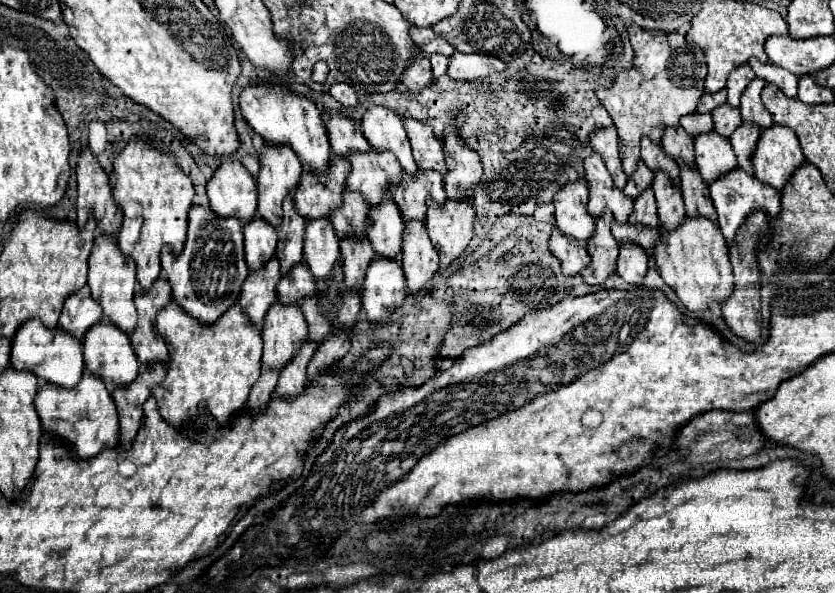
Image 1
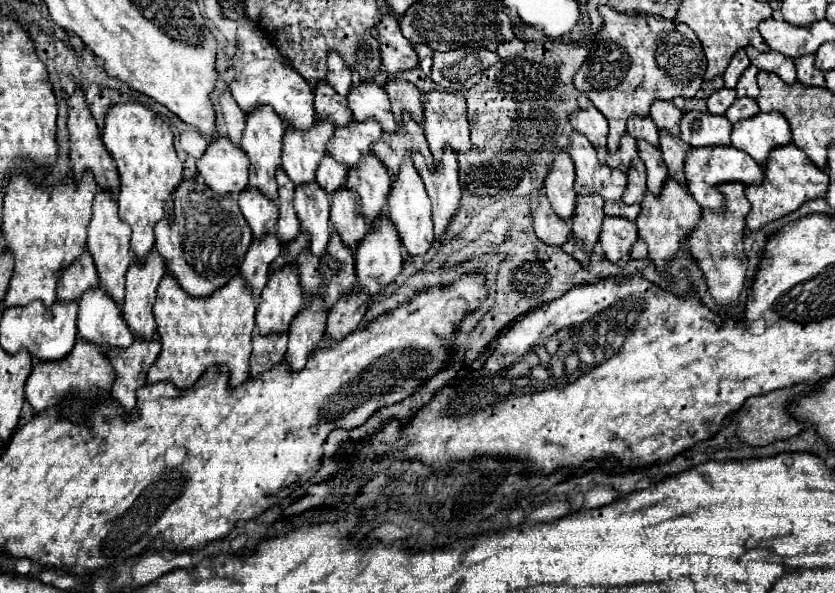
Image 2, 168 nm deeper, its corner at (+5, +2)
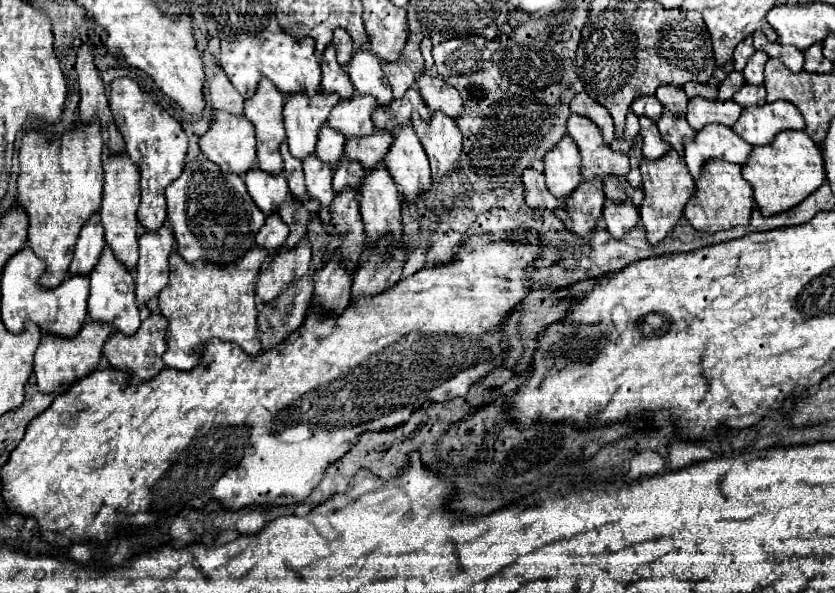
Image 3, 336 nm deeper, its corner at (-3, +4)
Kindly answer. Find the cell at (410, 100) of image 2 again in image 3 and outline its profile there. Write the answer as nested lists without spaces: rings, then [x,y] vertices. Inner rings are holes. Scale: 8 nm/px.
[[[410,33],[408,45],[404,49],[404,59],[400,59],[396,63],[382,63],[382,71],[390,81],[394,99],[400,99],[424,71],[424,59],[418,49],[420,39],[422,39],[422,35]]]

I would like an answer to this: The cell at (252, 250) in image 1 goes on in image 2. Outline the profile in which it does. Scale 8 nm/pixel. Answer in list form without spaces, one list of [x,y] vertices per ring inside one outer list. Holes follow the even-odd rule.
[[[252,187],[244,189],[244,193],[240,193],[240,197],[238,197],[238,205],[240,205],[240,211],[246,217],[254,237],[266,235],[276,227],[276,221],[278,221],[276,203],[262,197],[262,193],[256,193],[256,189],[252,189]]]

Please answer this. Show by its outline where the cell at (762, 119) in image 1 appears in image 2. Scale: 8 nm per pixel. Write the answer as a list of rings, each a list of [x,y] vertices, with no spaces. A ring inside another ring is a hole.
[[[750,65],[750,67],[742,73],[742,77],[740,77],[738,85],[736,85],[738,97],[750,97],[750,99],[756,99],[756,97],[758,97],[756,75],[758,75],[758,69],[756,69],[754,65]]]

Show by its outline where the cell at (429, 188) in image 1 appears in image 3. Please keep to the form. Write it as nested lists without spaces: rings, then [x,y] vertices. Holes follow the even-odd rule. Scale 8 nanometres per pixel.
[[[416,87],[408,89],[402,99],[392,101],[392,107],[388,107],[388,109],[378,107],[378,109],[374,111],[374,115],[372,115],[372,121],[374,121],[376,129],[394,133],[394,129],[406,127],[406,125],[410,123],[410,117],[412,117],[414,111],[418,111],[418,113],[428,113],[428,107],[426,107],[426,103],[424,103],[424,99],[420,97],[420,93],[418,93]]]

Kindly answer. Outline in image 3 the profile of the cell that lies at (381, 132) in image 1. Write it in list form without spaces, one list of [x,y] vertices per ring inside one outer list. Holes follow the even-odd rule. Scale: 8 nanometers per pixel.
[[[368,49],[356,51],[346,67],[346,73],[352,85],[356,87],[358,95],[372,95],[382,107],[390,107],[392,87],[382,71],[380,59],[372,51]]]

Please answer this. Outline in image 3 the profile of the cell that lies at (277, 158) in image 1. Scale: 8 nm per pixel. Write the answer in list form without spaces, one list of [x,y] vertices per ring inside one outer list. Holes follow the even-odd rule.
[[[260,83],[256,95],[244,103],[244,115],[256,129],[258,141],[258,165],[270,175],[282,173],[280,145],[286,141],[286,129],[282,119],[284,95],[276,91],[274,83]]]

